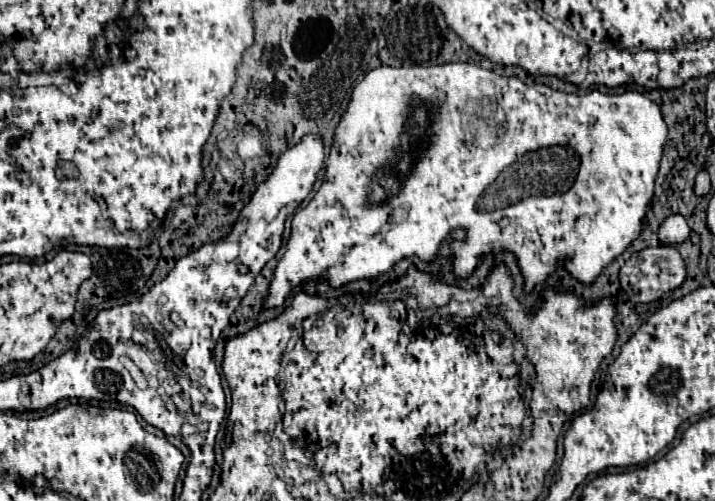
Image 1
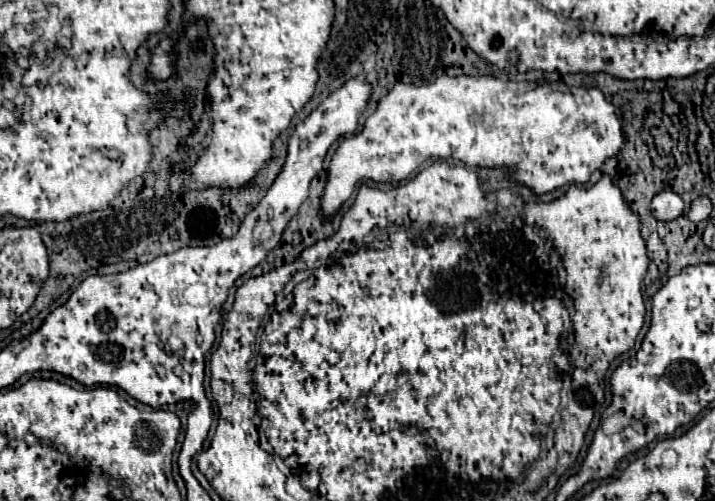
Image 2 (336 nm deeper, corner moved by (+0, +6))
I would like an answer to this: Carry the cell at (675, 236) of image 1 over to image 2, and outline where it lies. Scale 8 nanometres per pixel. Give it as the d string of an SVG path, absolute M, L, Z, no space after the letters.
M675 191L657 193L651 201L651 213L659 221L673 221L683 211L683 199Z

